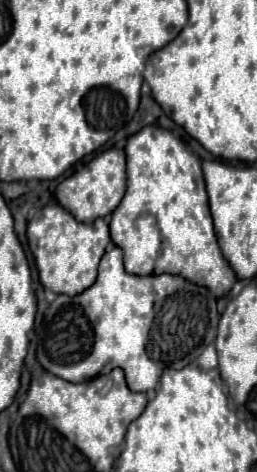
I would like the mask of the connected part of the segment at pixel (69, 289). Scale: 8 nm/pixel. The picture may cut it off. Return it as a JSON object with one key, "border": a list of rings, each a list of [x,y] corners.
{"border":[[[58,204],[44,206],[40,212],[36,212],[28,222],[26,236],[42,286],[66,296],[76,296],[96,282],[98,262],[110,244],[108,222],[104,218],[96,218],[94,222],[78,222]]]}

